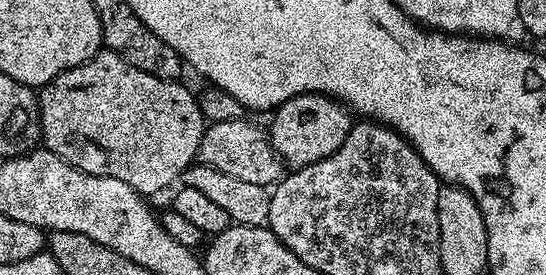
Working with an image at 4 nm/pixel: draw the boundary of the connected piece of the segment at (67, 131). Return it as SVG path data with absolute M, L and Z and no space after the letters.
M100 49L88 62L61 72L38 91L42 145L81 172L122 180L144 196L159 194L166 186L174 187L182 179L183 173L198 159L203 139L205 119L199 99L194 93L191 95L183 84L179 80L170 82L149 76L149 72L133 68L133 64L112 50Z

